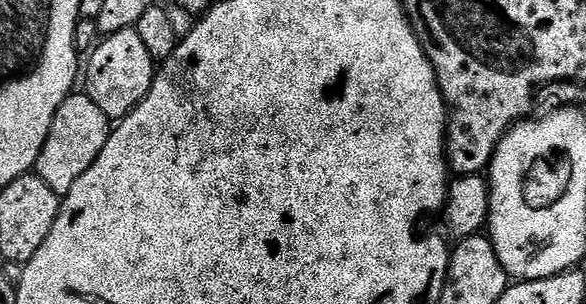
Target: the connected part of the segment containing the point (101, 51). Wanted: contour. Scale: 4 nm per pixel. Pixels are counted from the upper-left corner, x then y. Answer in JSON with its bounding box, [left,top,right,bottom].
[84,29,156,118]

